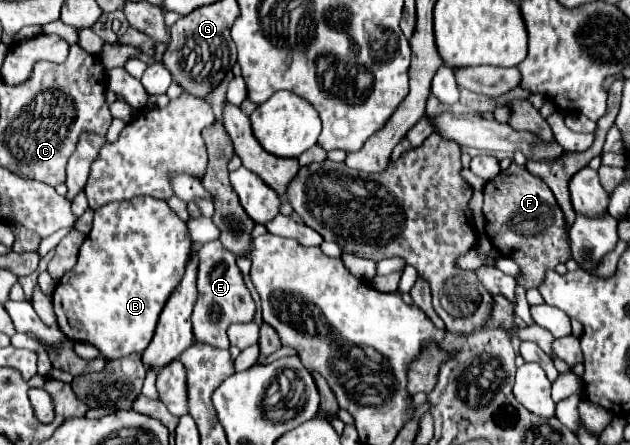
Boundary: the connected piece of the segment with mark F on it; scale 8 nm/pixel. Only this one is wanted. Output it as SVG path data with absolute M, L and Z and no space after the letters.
M511 164L497 178L487 182L483 192L487 236L503 256L513 258L519 264L523 272L523 278L519 280L521 286L539 286L545 268L555 268L559 262L567 262L571 258L571 240L565 214L549 186L539 176L533 176L525 166Z

